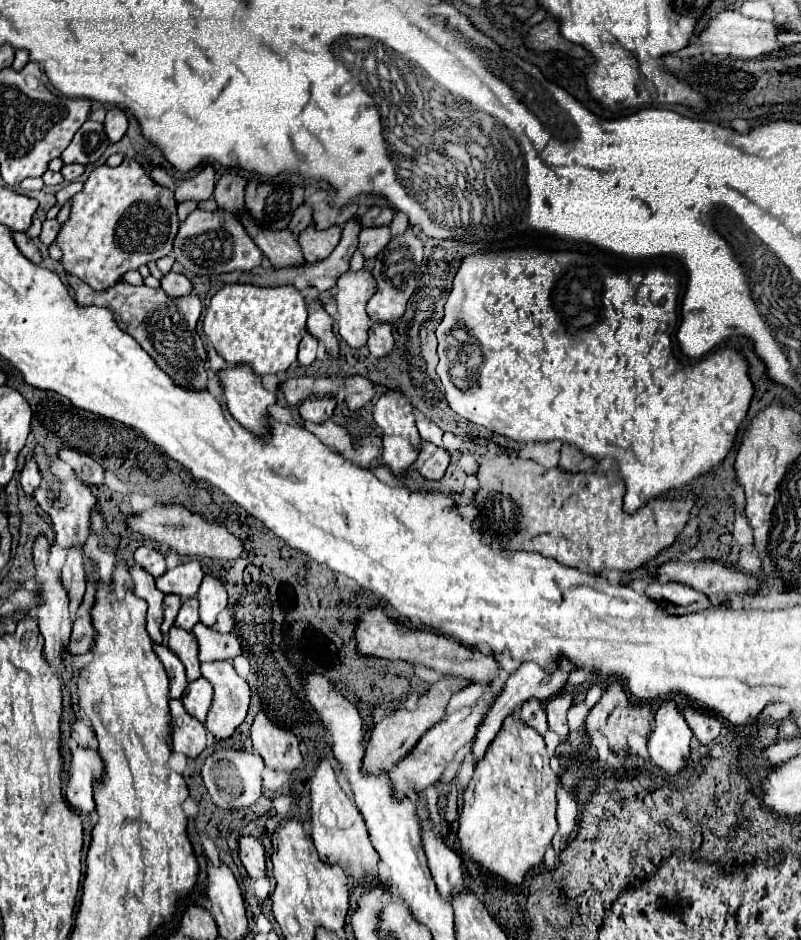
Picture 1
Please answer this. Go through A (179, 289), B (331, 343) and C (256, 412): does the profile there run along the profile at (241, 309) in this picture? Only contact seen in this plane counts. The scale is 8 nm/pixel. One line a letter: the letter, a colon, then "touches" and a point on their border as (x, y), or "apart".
A: apart
B: touches (308, 329)
C: touches (248, 366)

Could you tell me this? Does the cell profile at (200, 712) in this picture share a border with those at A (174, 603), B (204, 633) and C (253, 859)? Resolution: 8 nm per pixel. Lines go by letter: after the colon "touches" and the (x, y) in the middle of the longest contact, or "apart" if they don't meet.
A: apart
B: apart
C: apart

